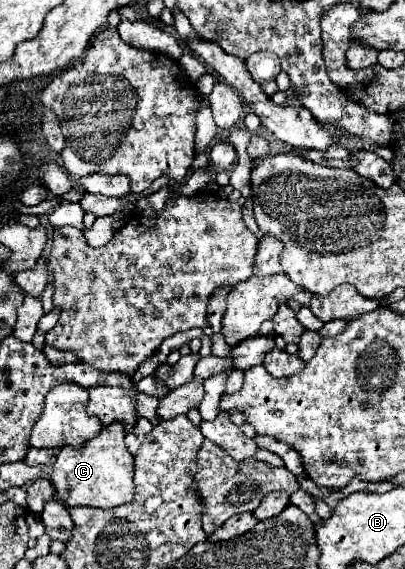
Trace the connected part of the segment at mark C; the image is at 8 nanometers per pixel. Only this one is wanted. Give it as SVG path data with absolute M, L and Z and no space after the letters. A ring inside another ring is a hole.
M111 423L101 429L99 435L85 441L79 447L63 447L53 465L53 487L59 499L69 505L87 505L87 507L117 507L133 501L133 455L125 445L125 429L121 423Z

